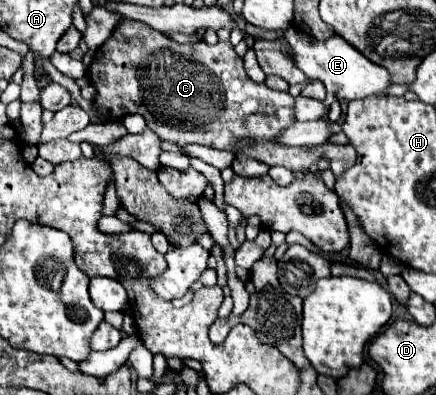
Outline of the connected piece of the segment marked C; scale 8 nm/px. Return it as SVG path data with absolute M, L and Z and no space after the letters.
M122 19L116 25L116 31L96 49L92 63L86 69L86 77L90 85L96 85L96 107L112 119L122 119L128 113L138 113L146 119L148 129L152 129L162 141L178 143L178 145L206 145L214 149L230 149L236 139L256 139L256 145L242 149L240 153L254 157L266 165L282 165L294 173L310 171L312 165L318 163L320 157L330 161L332 173L338 177L340 171L346 171L356 163L356 151L352 145L330 145L324 143L320 147L278 147L272 139L294 123L294 97L284 91L274 91L266 85L254 83L242 65L242 59L236 55L232 43L216 43L206 45L204 41L180 45L166 37L164 33L148 27L140 21Z

